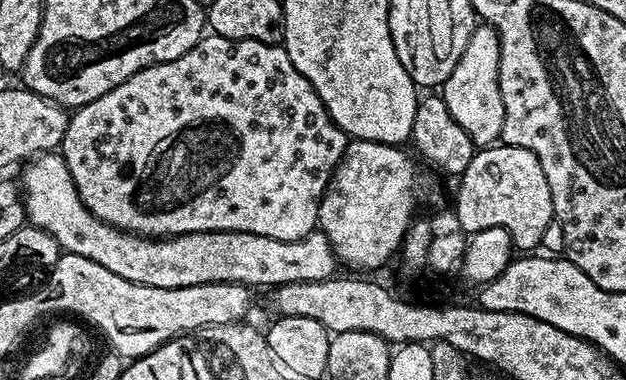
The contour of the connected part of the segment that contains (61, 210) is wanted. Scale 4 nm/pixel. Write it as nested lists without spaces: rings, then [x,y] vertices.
[[[58,152],[38,154],[26,166],[21,180],[23,208],[30,224],[41,231],[49,231],[53,239],[57,239],[60,250],[73,255],[85,255],[85,259],[93,259],[93,263],[101,263],[101,267],[113,271],[113,275],[121,275],[121,279],[129,279],[133,283],[141,283],[145,287],[165,287],[180,289],[194,285],[284,285],[285,283],[317,283],[336,276],[337,258],[329,239],[322,231],[305,235],[301,239],[286,241],[285,239],[269,239],[269,235],[253,235],[245,231],[209,231],[208,233],[182,233],[176,237],[138,237],[135,233],[107,225],[98,221],[85,207],[77,187],[73,183],[73,175],[63,162]]]

